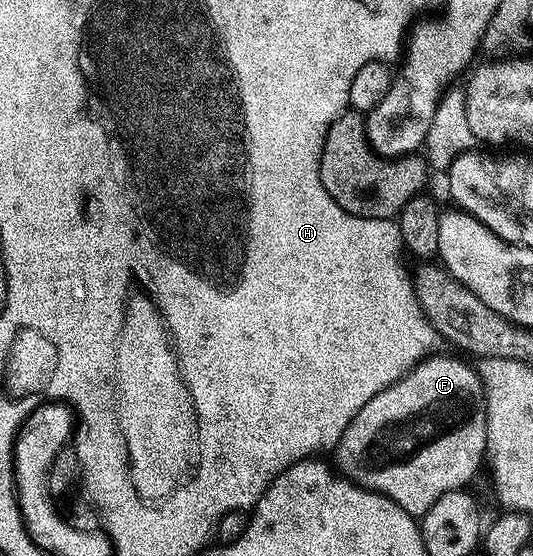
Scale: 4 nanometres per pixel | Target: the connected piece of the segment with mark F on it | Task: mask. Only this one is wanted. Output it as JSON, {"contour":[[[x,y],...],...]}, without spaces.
{"contour":[[[432,354],[426,359],[420,359],[406,375],[402,375],[396,383],[390,383],[381,393],[377,393],[360,409],[349,421],[345,433],[339,439],[337,454],[339,454],[338,470],[352,483],[358,483],[360,487],[366,487],[368,491],[378,491],[380,495],[386,495],[393,500],[405,513],[413,517],[422,517],[445,493],[466,488],[467,482],[479,471],[479,466],[484,466],[487,453],[487,400],[483,389],[483,381],[478,370],[474,371],[467,363],[459,359],[450,359],[447,355]]]}

